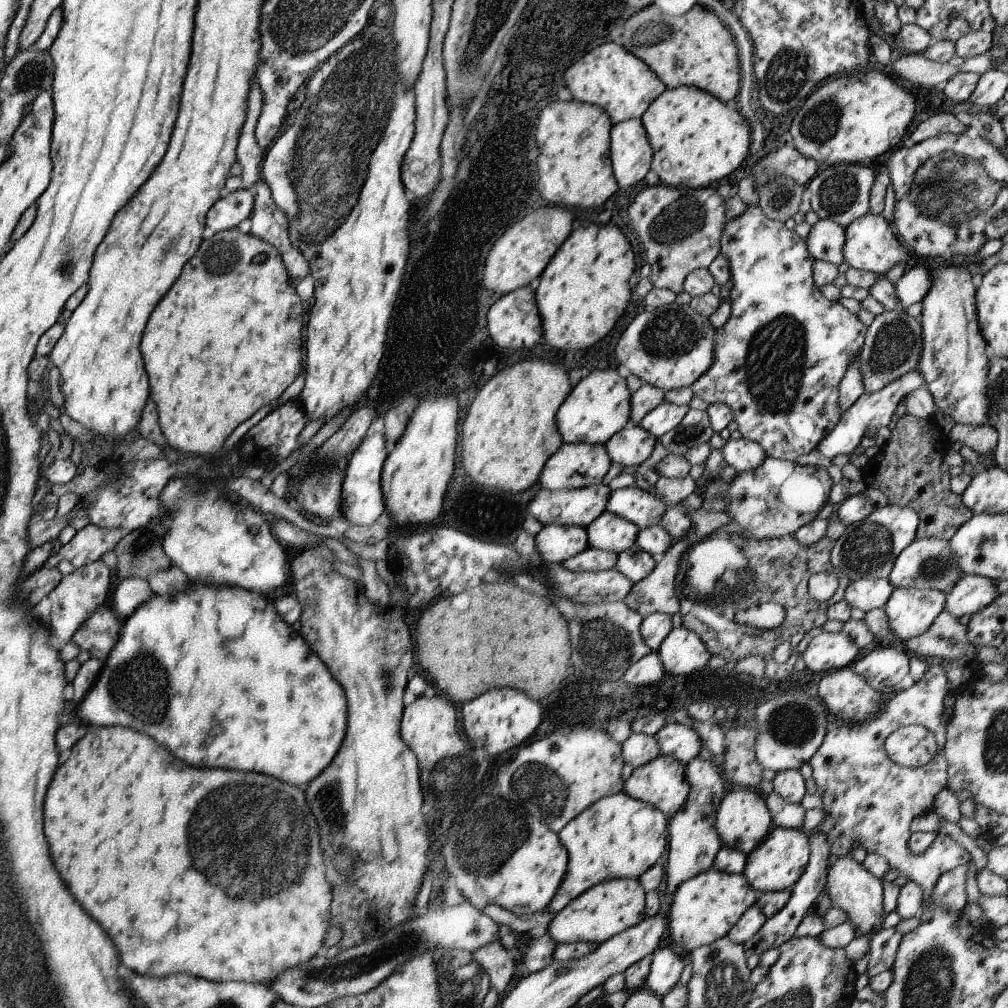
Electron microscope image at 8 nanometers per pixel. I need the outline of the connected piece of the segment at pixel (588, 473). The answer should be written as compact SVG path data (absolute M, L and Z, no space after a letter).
M563 443L544 464L540 473L539 484L542 489L552 491L596 486L602 482L612 464L613 461L608 456L605 445Z

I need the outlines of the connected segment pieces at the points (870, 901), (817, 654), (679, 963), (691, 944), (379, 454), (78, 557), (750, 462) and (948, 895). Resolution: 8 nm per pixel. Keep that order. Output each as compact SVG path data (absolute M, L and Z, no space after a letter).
M852 855L838 858L827 870L826 894L832 900L833 907L839 907L848 914L849 920L855 925L857 936L873 936L886 915L883 914L883 882L874 877L862 863L854 860Z
M843 631L838 633L824 632L810 640L808 648L804 650L804 653L800 654L800 656L802 656L800 662L804 662L808 670L828 674L832 671L851 666L856 661L858 651L859 649L856 647L856 644Z
M658 947L644 986L662 998L678 985L684 967L684 962L672 950Z
M711 867L709 870L681 883L669 899L667 905L667 929L674 944L691 953L696 947L714 943L729 934L742 914L756 903L758 894L749 886L743 874L726 873Z
M376 418L374 426L375 428L381 427L383 430L375 429L366 440L363 440L345 465L346 480L343 482L342 507L344 516L352 524L351 526L370 526L376 522L386 509L384 494L381 490L381 474L388 454L384 440L385 420Z
M90 523L76 532L68 544L58 547L43 567L54 568L62 560L67 560L75 569L80 569L89 562L101 560L106 552L114 551L124 536L119 529L99 528Z
M744 438L739 440L729 439L721 452L724 461L737 472L754 470L761 466L766 458L760 444Z
M961 865L947 871L936 884L931 905L933 907L948 907L951 911L963 911L968 904L967 881L973 871L973 866Z

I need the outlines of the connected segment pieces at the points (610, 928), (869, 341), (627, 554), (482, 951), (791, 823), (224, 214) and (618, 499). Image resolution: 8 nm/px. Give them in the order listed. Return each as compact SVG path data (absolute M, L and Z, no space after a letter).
M618 878L598 883L556 913L546 932L558 944L592 942L600 946L645 920L645 894L638 879Z
M884 311L876 316L867 328L863 349L859 352L859 369L861 370L865 391L874 393L882 390L895 379L901 378L919 366L923 346L920 320L916 320L904 311Z
M633 545L617 558L616 569L624 574L633 584L648 577L655 568L656 558Z
M494 942L490 945L483 945L472 954L473 961L489 975L491 987L498 993L503 992L510 984L514 974L514 962L512 954L500 943Z
M774 791L765 796L765 802L770 812L773 827L784 829L803 828L806 811L800 803L787 802Z
M238 189L216 202L216 210L208 214L208 238L220 231L237 228L242 220L252 214L254 191Z
M631 486L610 492L606 511L633 522L641 529L660 525L667 507L655 494Z

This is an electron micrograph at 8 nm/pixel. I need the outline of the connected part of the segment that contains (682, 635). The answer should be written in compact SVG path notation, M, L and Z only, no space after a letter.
M684 627L674 628L666 636L666 639L661 643L660 649L656 653L663 663L663 670L680 677L703 670L711 658L711 654L705 648L705 644L700 637Z

